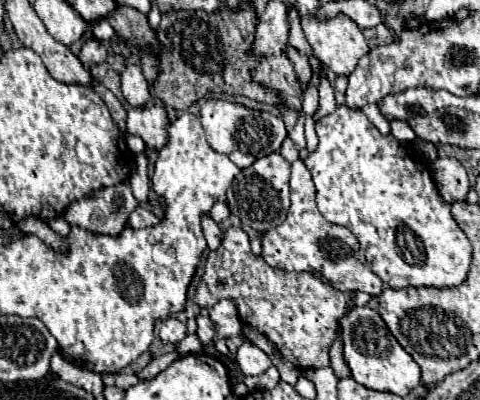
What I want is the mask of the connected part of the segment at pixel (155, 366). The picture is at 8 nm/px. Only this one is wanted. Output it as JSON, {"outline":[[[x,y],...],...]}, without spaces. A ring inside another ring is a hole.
{"outline":[[[166,353],[166,355],[154,357],[144,369],[136,371],[136,377],[138,377],[138,379],[152,379],[152,377],[156,377],[160,371],[164,371],[172,361],[176,361],[178,357],[180,357],[178,353]]]}

